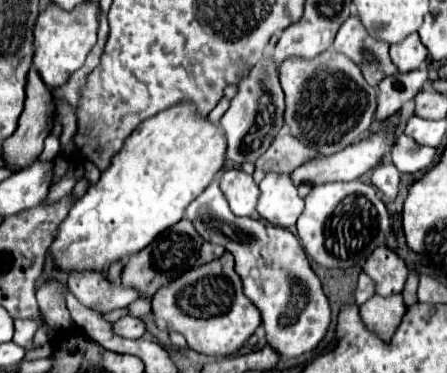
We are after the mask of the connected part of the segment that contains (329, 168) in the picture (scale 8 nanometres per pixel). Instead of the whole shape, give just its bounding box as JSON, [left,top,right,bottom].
[291,128,395,186]

